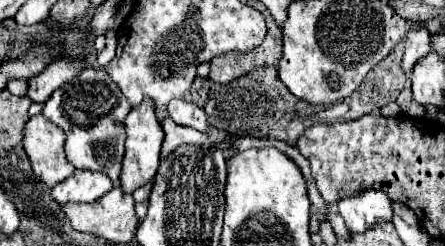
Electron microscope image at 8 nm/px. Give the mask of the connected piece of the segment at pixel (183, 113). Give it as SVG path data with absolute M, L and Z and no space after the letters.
M176 98L168 104L168 114L180 126L190 126L190 128L196 128L196 130L206 130L210 126L204 110L182 100L182 98Z

